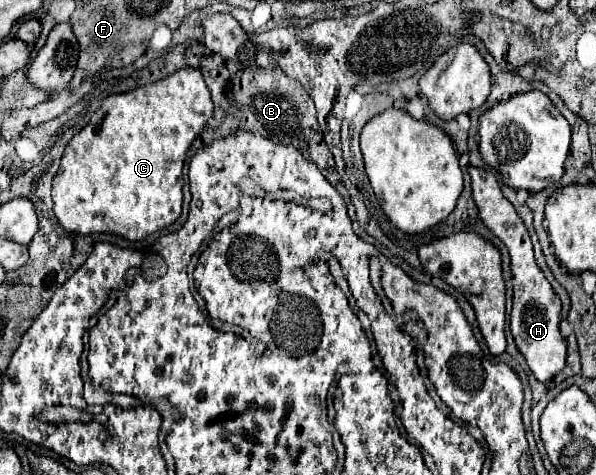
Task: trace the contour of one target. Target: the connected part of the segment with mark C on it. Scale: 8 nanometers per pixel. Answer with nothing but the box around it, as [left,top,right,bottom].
[53,68,213,242]

